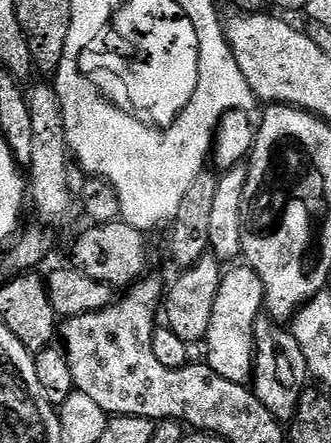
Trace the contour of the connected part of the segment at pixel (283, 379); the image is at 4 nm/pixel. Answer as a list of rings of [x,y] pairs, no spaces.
[[[261,317],[254,326],[254,341],[256,343],[256,359],[253,362],[251,389],[267,405],[267,413],[278,419],[281,424],[292,423],[297,406],[301,400],[311,376],[307,369],[307,361],[295,341],[292,330],[285,331],[280,322],[268,317]]]

